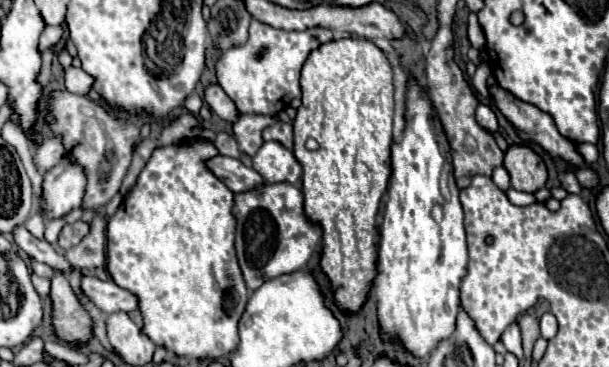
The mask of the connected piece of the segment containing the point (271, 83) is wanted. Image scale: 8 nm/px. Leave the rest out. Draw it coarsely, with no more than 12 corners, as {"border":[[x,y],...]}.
{"border":[[252,20],[226,50],[218,84],[238,114],[278,114],[300,98],[300,70],[332,40],[324,28]]}

